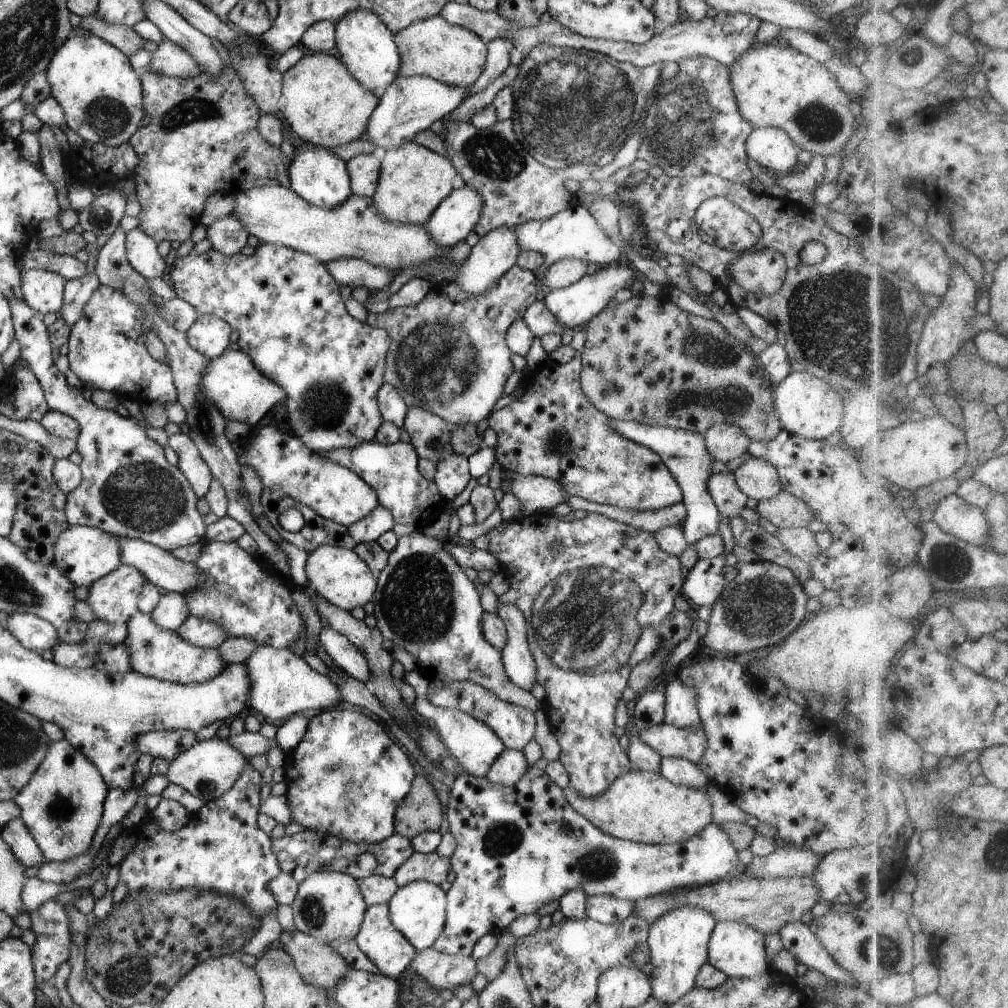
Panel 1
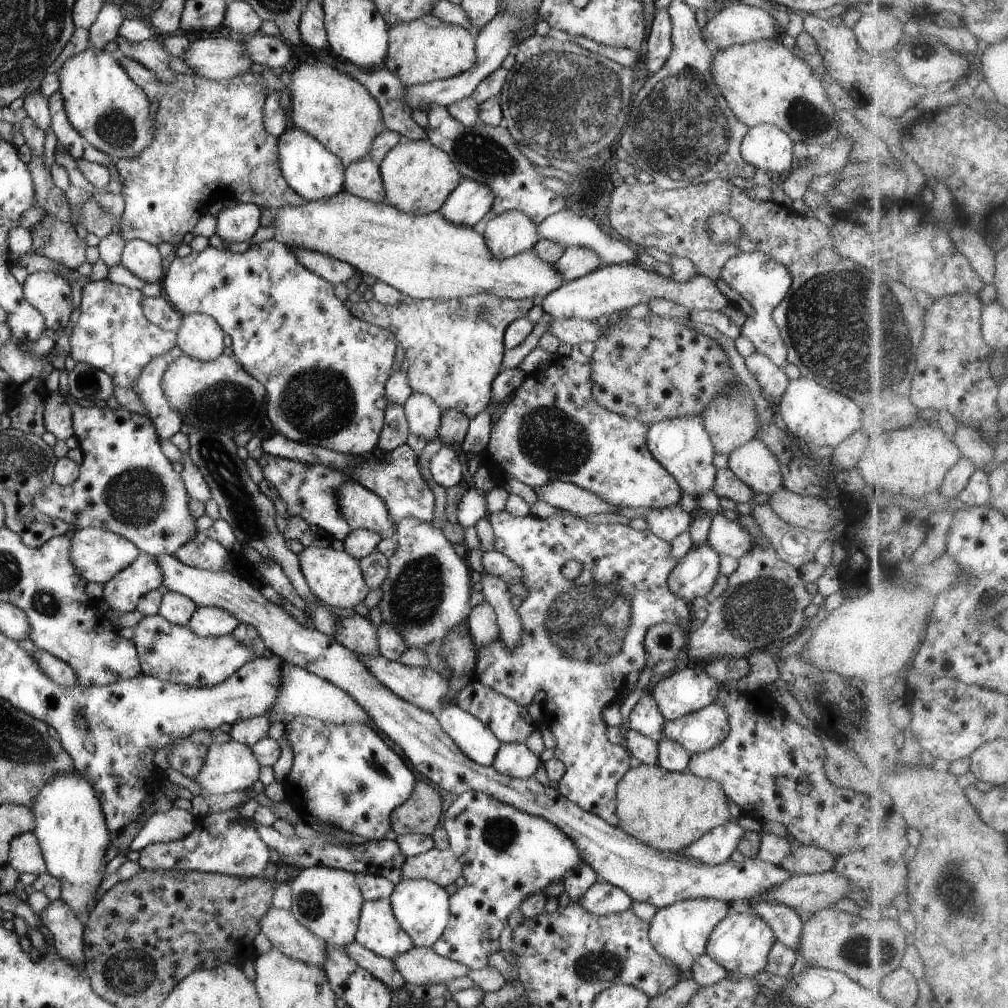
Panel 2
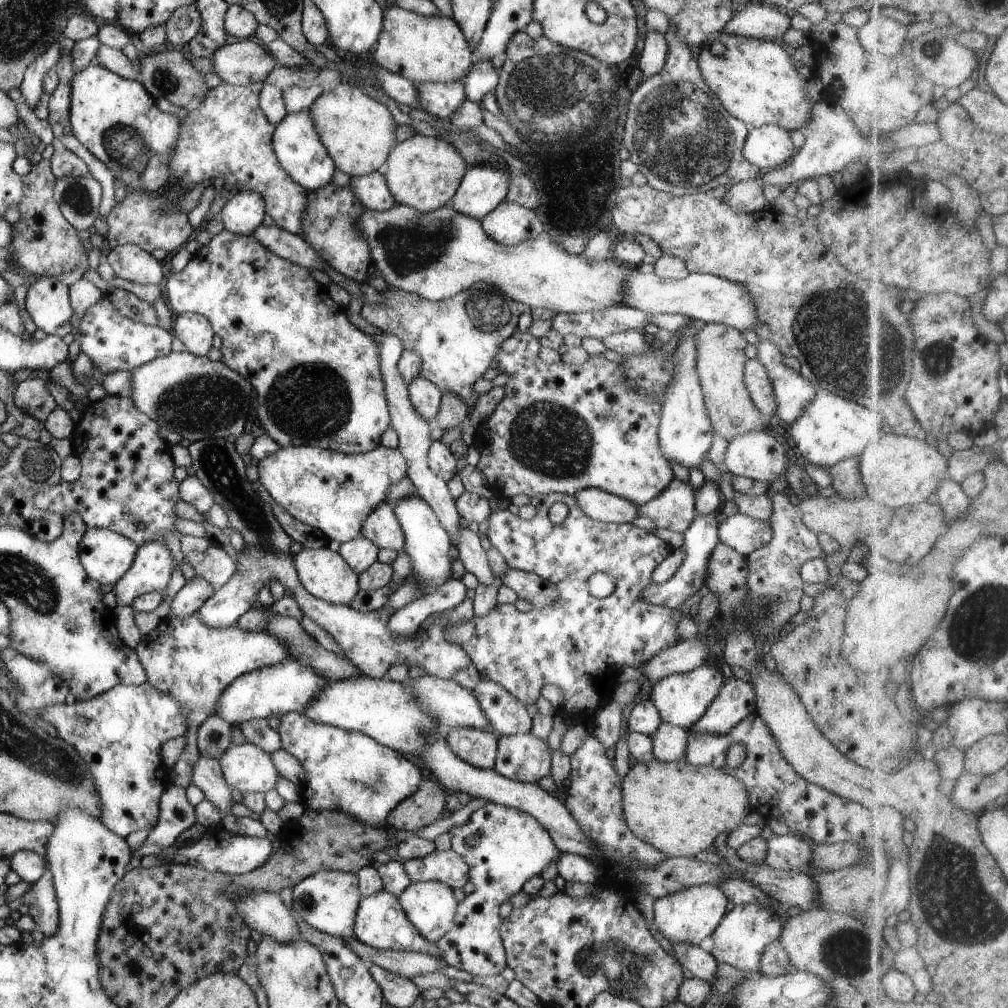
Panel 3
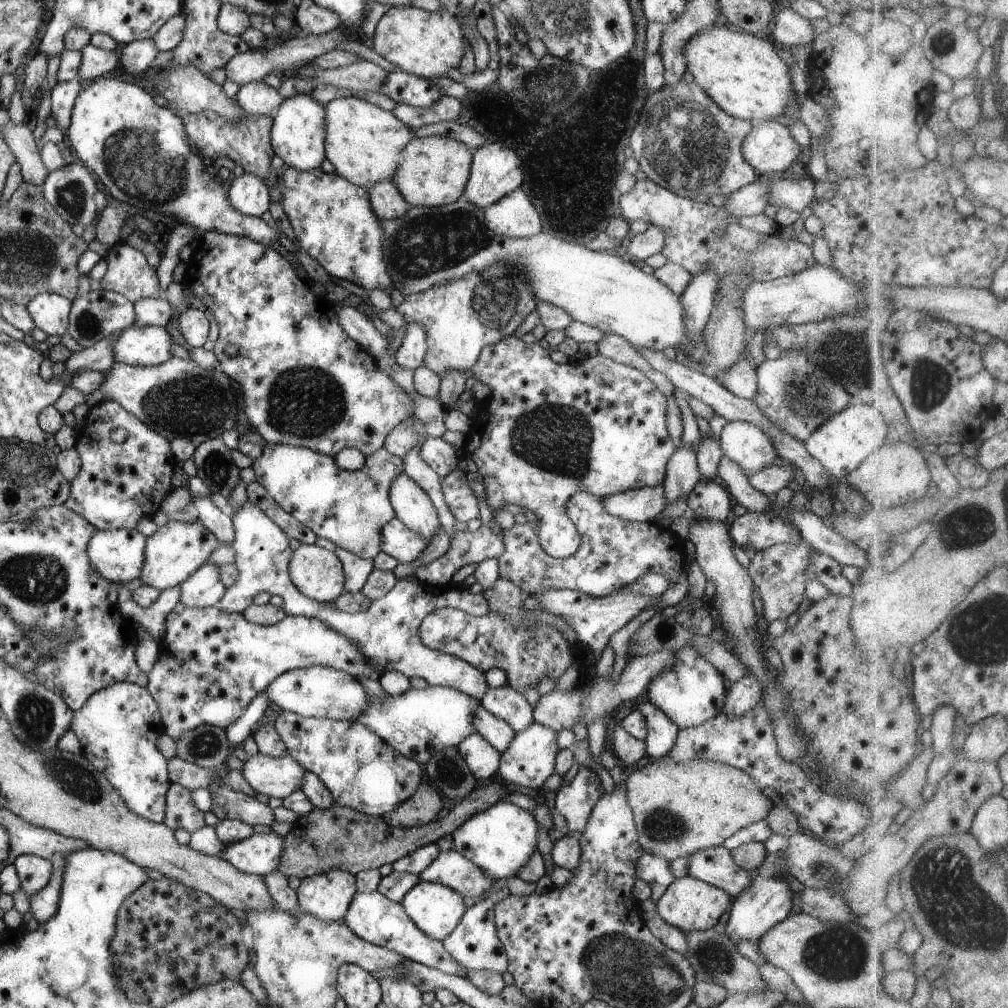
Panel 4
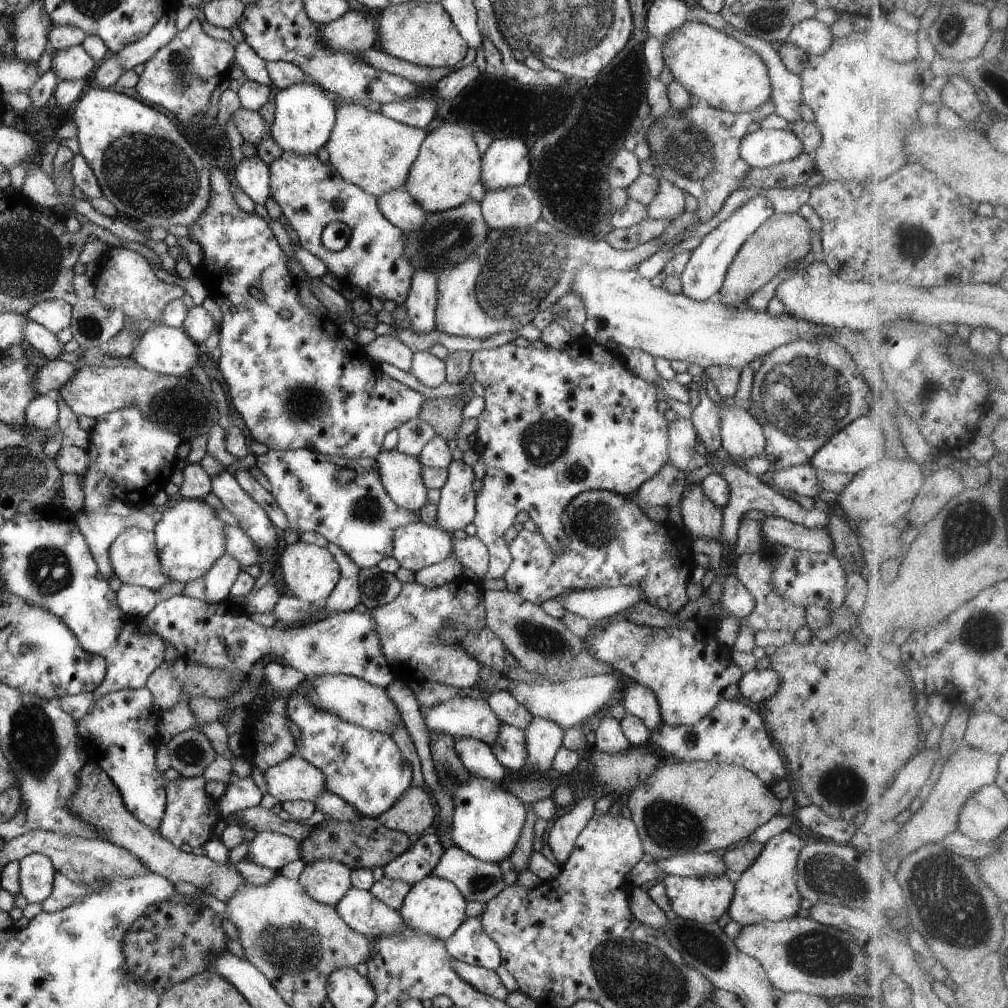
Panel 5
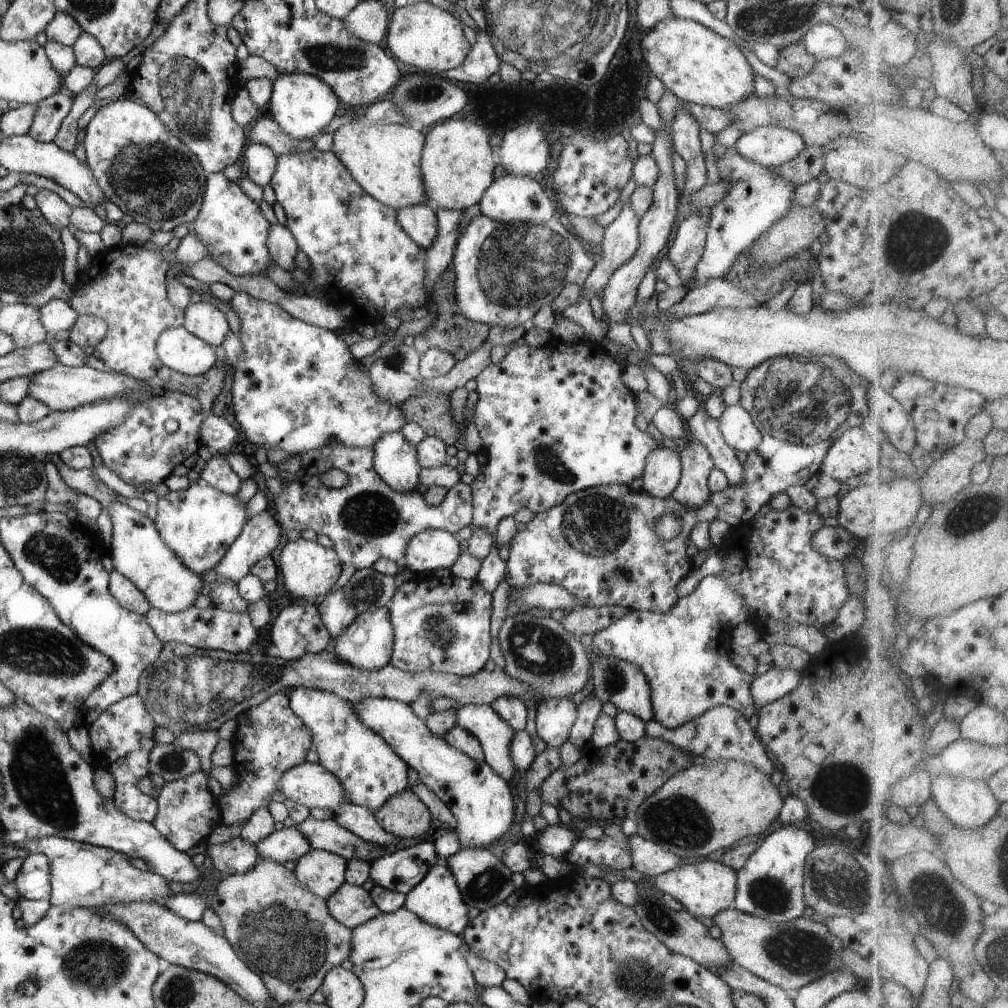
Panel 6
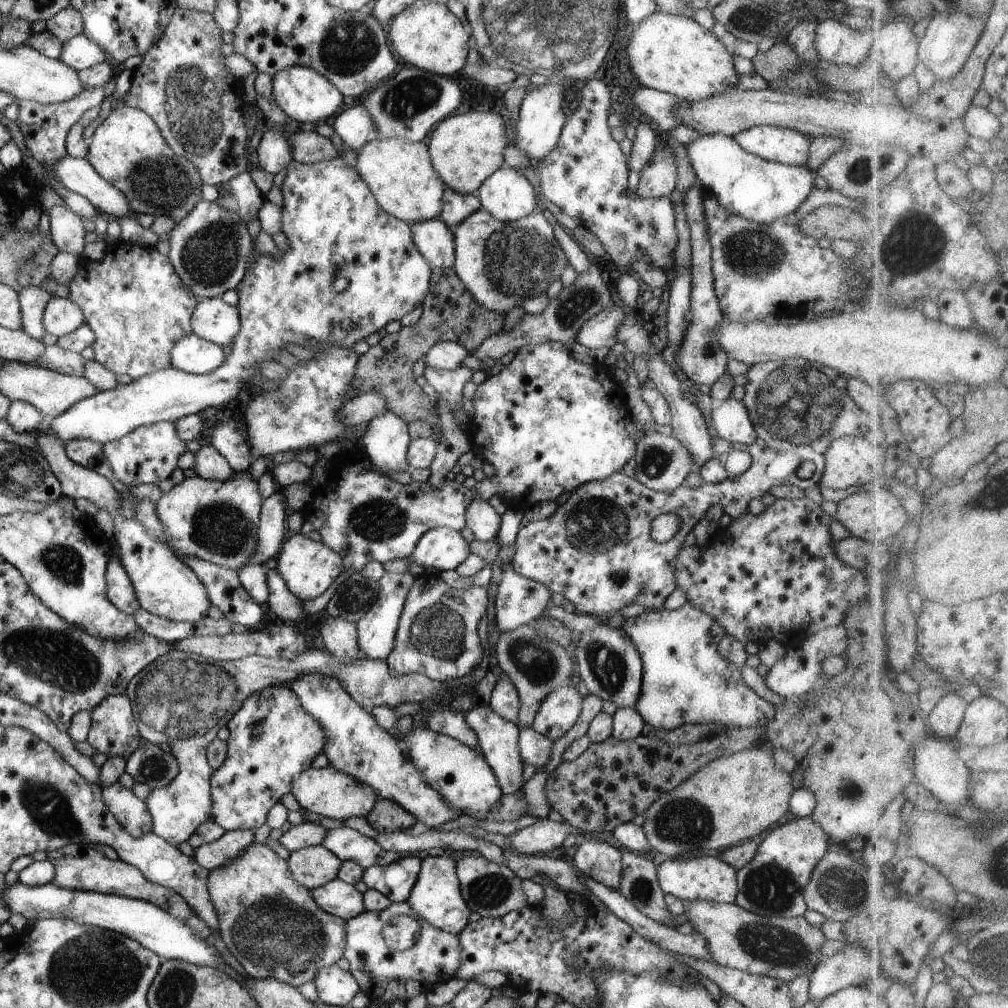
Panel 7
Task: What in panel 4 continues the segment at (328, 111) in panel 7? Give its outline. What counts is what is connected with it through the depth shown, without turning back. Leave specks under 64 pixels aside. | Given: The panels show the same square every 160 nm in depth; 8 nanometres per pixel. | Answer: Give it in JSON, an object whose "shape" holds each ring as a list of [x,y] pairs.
{"shape":[[[311,93],[289,96],[282,101],[273,117],[270,131],[273,151],[284,161],[285,167],[301,171],[320,167],[325,155],[325,105],[317,102]]]}

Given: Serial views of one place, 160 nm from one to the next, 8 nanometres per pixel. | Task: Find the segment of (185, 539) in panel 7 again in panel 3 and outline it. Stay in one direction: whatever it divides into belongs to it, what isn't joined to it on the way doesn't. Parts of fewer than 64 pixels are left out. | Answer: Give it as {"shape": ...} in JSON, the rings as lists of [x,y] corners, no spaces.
{"shape":[[[144,543],[137,548],[128,572],[114,586],[118,604],[131,606],[132,601],[144,593],[162,592],[168,586],[176,566],[176,560],[164,543]]]}

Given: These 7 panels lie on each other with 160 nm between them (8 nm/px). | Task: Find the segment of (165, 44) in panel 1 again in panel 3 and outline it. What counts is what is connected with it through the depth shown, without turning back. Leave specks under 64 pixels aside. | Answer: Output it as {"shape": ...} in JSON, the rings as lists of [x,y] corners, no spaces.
{"shape":[[[255,38],[226,43],[210,58],[214,73],[225,83],[244,86],[266,82],[268,75],[279,66],[272,53]]]}

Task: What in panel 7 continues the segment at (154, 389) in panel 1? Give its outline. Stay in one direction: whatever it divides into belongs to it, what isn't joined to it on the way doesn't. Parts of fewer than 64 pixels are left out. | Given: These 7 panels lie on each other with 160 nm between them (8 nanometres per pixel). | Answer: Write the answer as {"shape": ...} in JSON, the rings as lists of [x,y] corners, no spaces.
{"shape":[[[194,334],[176,341],[171,350],[171,366],[187,373],[209,373],[224,361],[220,345]]]}

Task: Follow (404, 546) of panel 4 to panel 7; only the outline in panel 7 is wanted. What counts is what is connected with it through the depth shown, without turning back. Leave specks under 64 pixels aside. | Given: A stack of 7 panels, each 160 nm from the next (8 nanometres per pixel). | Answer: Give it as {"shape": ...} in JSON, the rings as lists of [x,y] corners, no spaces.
{"shape":[[[436,527],[425,532],[413,548],[409,560],[421,564],[426,570],[436,568],[438,573],[455,568],[470,554],[470,545],[460,531]]]}

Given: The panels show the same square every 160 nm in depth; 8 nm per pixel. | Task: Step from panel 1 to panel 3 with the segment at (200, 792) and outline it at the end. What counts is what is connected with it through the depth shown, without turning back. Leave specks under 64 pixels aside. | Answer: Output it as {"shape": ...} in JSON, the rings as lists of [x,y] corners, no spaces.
{"shape":[[[248,742],[231,744],[218,762],[228,786],[242,793],[265,794],[275,789],[281,777],[271,756]]]}

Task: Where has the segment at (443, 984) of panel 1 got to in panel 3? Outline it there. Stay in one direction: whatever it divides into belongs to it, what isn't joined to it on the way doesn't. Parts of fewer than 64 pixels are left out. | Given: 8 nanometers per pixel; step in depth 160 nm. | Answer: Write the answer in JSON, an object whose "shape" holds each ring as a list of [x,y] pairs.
{"shape":[[[350,937],[348,946],[367,963],[374,963],[385,971],[411,979],[413,976],[439,971],[446,965],[442,958],[438,960],[432,955],[414,951],[378,950],[377,948],[361,943],[356,937]]]}

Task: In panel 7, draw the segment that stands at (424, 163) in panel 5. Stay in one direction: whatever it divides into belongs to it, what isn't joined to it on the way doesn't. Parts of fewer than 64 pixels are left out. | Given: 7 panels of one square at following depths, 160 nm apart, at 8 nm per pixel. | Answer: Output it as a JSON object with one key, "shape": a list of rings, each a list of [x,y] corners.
{"shape":[[[467,112],[447,116],[430,134],[428,150],[431,163],[446,187],[462,195],[475,193],[480,185],[504,164],[504,148],[508,145],[506,124],[495,112]]]}

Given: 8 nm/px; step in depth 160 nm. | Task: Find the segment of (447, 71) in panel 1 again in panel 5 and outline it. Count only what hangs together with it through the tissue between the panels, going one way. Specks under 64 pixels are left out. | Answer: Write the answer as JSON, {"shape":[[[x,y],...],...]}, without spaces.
{"shape":[[[413,3],[388,5],[376,21],[377,46],[396,58],[437,69],[456,66],[464,60],[469,44],[458,32],[450,15],[440,3]]]}

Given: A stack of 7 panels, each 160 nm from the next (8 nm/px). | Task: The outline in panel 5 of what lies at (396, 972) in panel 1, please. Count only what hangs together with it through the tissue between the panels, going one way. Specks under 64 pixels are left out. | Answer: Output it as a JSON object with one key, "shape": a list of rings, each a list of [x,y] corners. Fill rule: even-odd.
{"shape":[[[351,886],[336,904],[340,918],[356,932],[373,938],[399,935],[408,927],[398,911],[372,896],[370,891]],[[451,958],[455,971],[471,984],[478,992],[494,997],[499,1001],[505,1001],[510,994],[506,987],[502,985],[500,977],[496,971],[489,971],[482,967],[467,965],[466,963],[456,961]]]}

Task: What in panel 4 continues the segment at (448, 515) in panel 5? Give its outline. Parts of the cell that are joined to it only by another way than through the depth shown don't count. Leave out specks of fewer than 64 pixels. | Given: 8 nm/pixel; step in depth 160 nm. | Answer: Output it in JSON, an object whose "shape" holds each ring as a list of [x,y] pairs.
{"shape":[[[458,466],[441,478],[441,489],[450,512],[458,522],[479,518],[477,497],[466,481],[466,473]]]}

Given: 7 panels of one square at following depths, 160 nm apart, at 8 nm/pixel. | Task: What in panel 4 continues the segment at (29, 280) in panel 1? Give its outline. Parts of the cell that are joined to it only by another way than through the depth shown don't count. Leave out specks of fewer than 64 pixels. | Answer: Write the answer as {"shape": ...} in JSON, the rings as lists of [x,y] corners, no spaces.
{"shape":[[[45,292],[36,295],[25,307],[36,328],[47,335],[62,336],[67,334],[71,306],[71,300],[56,293]]]}

